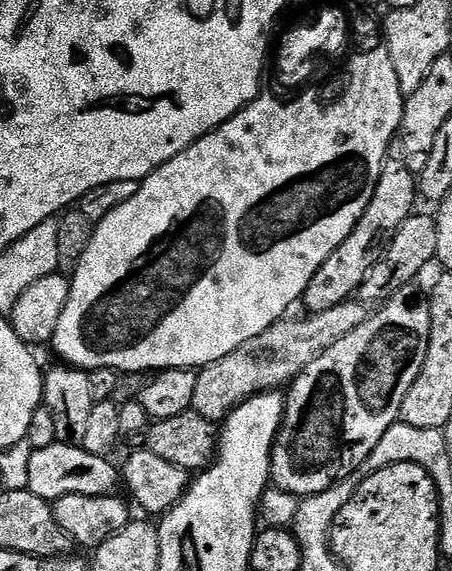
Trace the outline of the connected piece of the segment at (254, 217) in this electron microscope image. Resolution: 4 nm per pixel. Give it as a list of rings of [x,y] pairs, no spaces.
[[[385,49],[367,50],[360,50],[351,56],[351,84],[343,96],[340,94],[334,100],[335,104],[332,102],[324,111],[319,111],[319,107],[306,101],[287,107],[284,103],[275,103],[275,99],[257,96],[250,105],[242,107],[229,121],[225,121],[220,127],[189,145],[189,149],[177,153],[177,157],[157,168],[152,175],[142,180],[139,191],[133,193],[133,197],[129,197],[125,205],[117,205],[117,209],[113,209],[109,217],[97,224],[89,241],[89,249],[85,249],[85,257],[81,257],[73,273],[65,313],[61,315],[55,336],[50,342],[50,346],[55,347],[56,353],[63,358],[60,360],[64,364],[88,373],[101,369],[120,373],[158,373],[166,371],[168,367],[202,369],[207,364],[233,353],[233,349],[245,345],[245,341],[253,341],[253,337],[265,333],[265,329],[280,322],[290,312],[287,310],[294,303],[298,304],[302,300],[309,281],[313,281],[313,273],[317,273],[317,269],[325,265],[325,261],[339,248],[341,241],[345,241],[345,237],[353,233],[365,209],[369,209],[369,201],[373,201],[373,193],[388,162],[387,150],[393,147],[399,133],[405,96],[397,81],[397,69],[393,69],[393,61]]]

